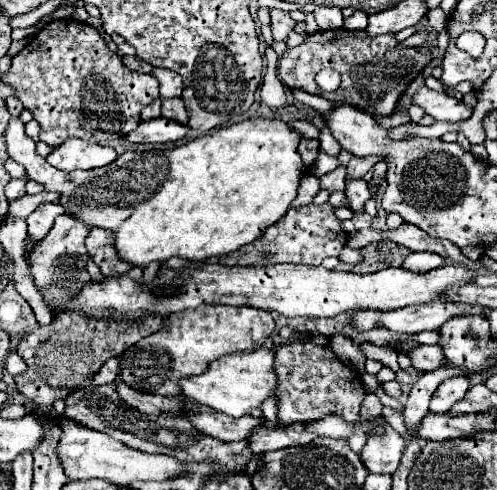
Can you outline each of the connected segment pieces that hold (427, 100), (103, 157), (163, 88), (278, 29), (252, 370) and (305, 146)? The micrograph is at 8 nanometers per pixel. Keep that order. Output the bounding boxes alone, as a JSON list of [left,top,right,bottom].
[[412,86,472,122],[46,138,116,172],[152,68,182,98],[270,8,296,40],[180,348,278,418],[298,138,320,172]]

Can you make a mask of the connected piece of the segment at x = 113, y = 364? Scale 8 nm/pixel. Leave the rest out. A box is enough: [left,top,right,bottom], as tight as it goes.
[92,358,118,386]

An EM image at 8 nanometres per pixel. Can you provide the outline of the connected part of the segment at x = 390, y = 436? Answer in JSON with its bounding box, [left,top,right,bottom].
[360,430,406,474]

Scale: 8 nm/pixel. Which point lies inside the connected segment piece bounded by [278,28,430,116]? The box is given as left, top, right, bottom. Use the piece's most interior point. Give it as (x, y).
(345, 51)

